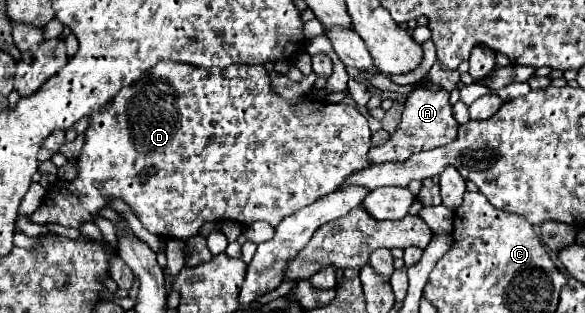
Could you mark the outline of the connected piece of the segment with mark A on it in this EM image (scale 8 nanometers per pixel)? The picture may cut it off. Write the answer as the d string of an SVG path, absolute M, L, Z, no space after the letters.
M413 86L411 94L407 96L405 110L401 124L397 130L391 134L391 140L385 146L371 148L367 158L371 164L383 164L383 162L405 162L411 154L421 152L421 150L433 150L437 146L449 144L457 136L457 122L453 118L451 106L449 106L449 92L445 88L433 92L427 86Z

